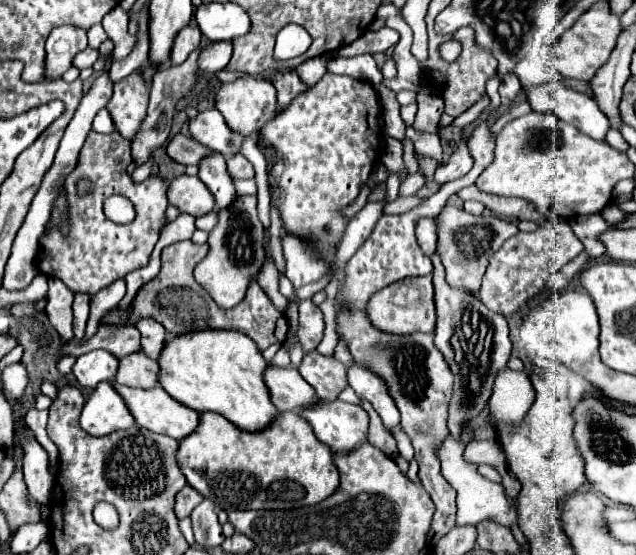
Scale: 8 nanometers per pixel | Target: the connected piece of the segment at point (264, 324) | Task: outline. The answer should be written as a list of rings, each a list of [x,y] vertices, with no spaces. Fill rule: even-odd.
[[[178,241],[162,249],[160,273],[154,279],[150,279],[146,285],[142,285],[142,289],[138,289],[130,309],[118,311],[118,307],[114,307],[100,319],[100,323],[136,325],[142,317],[154,317],[160,325],[164,325],[164,329],[170,335],[184,335],[202,329],[234,329],[248,335],[258,345],[260,351],[268,349],[272,343],[282,343],[288,333],[288,319],[272,305],[268,295],[262,291],[262,287],[256,281],[252,281],[246,299],[232,309],[218,307],[214,299],[206,293],[206,289],[202,289],[202,285],[196,283],[192,269],[198,261],[204,259],[206,251],[208,251],[206,245],[194,245],[192,241]]]

